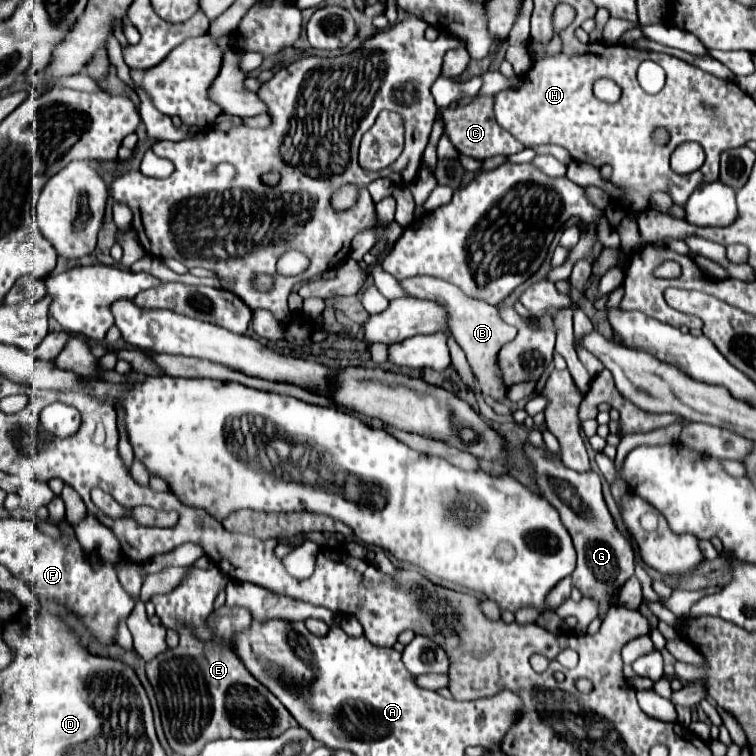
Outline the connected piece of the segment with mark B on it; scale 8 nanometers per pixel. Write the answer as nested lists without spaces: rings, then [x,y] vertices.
[[[428,275],[408,277],[408,279],[400,281],[400,287],[404,289],[406,295],[420,297],[420,299],[432,299],[432,301],[438,301],[440,305],[446,305],[446,309],[450,309],[450,331],[452,331],[456,343],[466,353],[472,373],[480,381],[482,393],[486,397],[492,397],[494,401],[504,401],[508,395],[508,387],[502,383],[502,373],[498,369],[498,351],[502,349],[504,343],[508,343],[516,337],[516,333],[518,333],[516,327],[500,321],[496,307],[492,307],[480,299],[466,297],[456,285],[452,285],[448,281],[440,281],[438,277],[428,277]]]

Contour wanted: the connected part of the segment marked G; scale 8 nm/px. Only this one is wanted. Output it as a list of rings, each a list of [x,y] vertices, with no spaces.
[[[534,445],[524,447],[524,455],[534,467],[534,483],[540,495],[560,513],[562,525],[568,529],[574,549],[578,553],[578,563],[572,573],[572,583],[582,591],[584,597],[594,597],[600,601],[600,613],[608,611],[608,595],[616,593],[634,575],[634,553],[624,535],[616,529],[608,507],[602,499],[602,481],[594,471],[578,473],[568,469],[556,453],[538,449]]]

